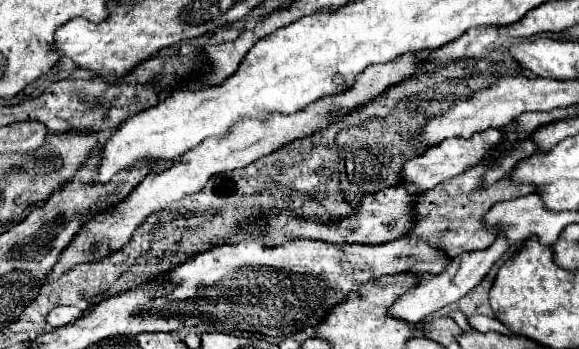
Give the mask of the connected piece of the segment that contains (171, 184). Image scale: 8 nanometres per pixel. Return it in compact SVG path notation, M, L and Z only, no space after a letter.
M403 55L397 57L393 63L383 63L383 65L371 65L367 67L359 77L357 83L347 89L345 93L337 95L337 97L329 97L329 99L319 99L317 103L311 103L307 109L295 113L295 115L273 115L269 121L257 121L257 119L245 119L241 123L237 123L237 127L231 129L231 133L223 139L217 137L209 137L203 143L199 143L193 151L187 151L183 157L187 159L179 159L173 163L161 163L159 167L155 167L151 173L145 175L145 179L131 191L131 195L127 199L123 199L121 203L117 203L113 207L113 213L107 215L99 215L89 219L81 233L77 233L77 237L73 239L73 243L69 243L69 247L65 249L65 253L61 255L61 259L57 261L57 265L53 267L53 271L49 273L49 281L55 281L57 277L61 277L65 271L69 271L71 267L75 267L77 263L85 263L85 261L95 261L105 257L109 251L117 251L121 249L125 243L129 243L131 235L135 233L135 229L151 215L157 213L161 209L165 209L169 203L179 201L187 195L195 195L199 193L205 183L217 175L217 173L225 173L225 171L233 171L233 169L241 169L253 161L257 161L263 155L269 155L271 151L313 135L315 131L325 129L331 121L335 121L339 115L355 109L357 105L363 105L367 101L371 101L373 97L377 97L379 93L383 93L389 85L395 85L407 77L411 77L417 69L417 55Z

